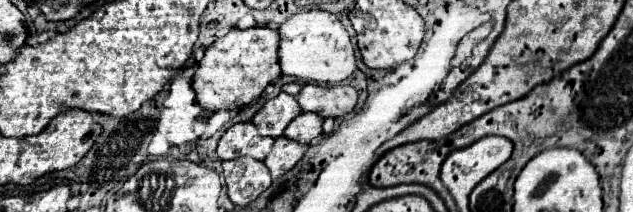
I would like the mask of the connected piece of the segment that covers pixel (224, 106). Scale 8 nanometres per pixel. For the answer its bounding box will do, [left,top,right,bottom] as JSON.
[192,26,280,112]

